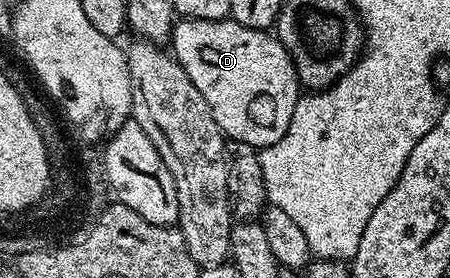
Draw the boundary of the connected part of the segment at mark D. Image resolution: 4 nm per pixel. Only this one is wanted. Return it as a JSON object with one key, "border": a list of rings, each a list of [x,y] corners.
{"border":[[[186,18],[173,25],[170,50],[198,92],[202,92],[225,139],[263,148],[278,144],[278,140],[286,136],[286,128],[290,128],[290,116],[294,116],[294,108],[302,96],[302,87],[292,57],[275,33],[246,28],[231,20],[219,22]]]}

